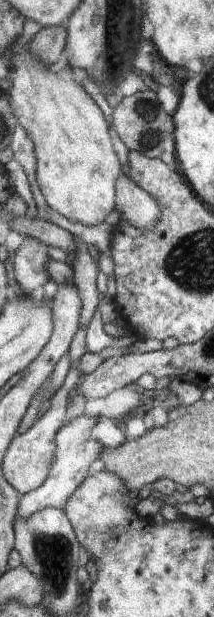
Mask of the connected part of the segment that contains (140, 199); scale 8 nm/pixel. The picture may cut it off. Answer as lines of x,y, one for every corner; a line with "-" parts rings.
121,174
116,185
116,210
131,226
147,232
155,228
161,218
161,208
155,198
145,190
141,190
131,177

